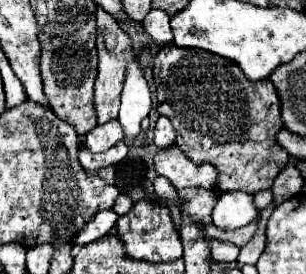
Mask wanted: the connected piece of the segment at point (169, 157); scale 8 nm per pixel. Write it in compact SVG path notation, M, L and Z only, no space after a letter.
M177 147L161 149L155 155L155 169L159 175L167 177L173 187L205 187L215 189L217 173L215 167L209 163L195 165L185 153L181 153Z

